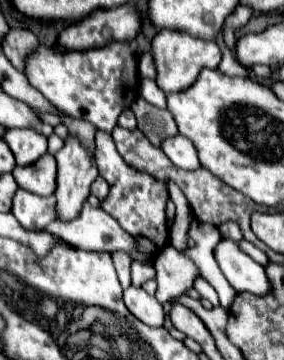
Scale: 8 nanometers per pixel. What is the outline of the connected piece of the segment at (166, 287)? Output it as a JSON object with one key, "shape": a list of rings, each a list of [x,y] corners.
{"shape":[[[167,245],[159,257],[155,257],[155,271],[157,271],[157,299],[161,303],[171,301],[173,297],[179,297],[187,293],[193,287],[195,277],[201,277],[199,267],[193,263],[193,259],[181,255],[177,249]]]}

